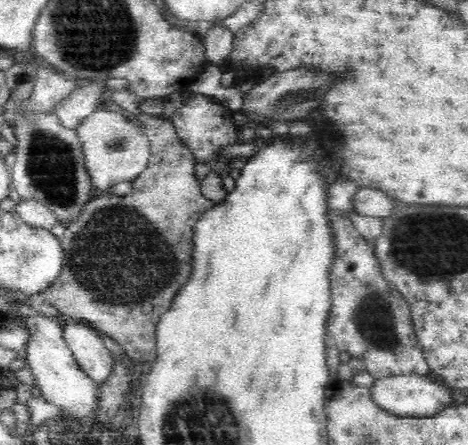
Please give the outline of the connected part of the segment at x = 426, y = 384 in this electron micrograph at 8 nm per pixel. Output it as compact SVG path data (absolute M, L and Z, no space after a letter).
M398 375L375 379L370 386L372 401L380 408L398 416L434 416L452 404L452 391L432 375Z

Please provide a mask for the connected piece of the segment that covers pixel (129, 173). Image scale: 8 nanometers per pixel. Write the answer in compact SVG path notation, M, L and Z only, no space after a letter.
M97 108L80 124L77 136L86 159L86 168L97 193L110 193L113 186L120 182L133 183L148 168L151 161L149 138L124 115Z

